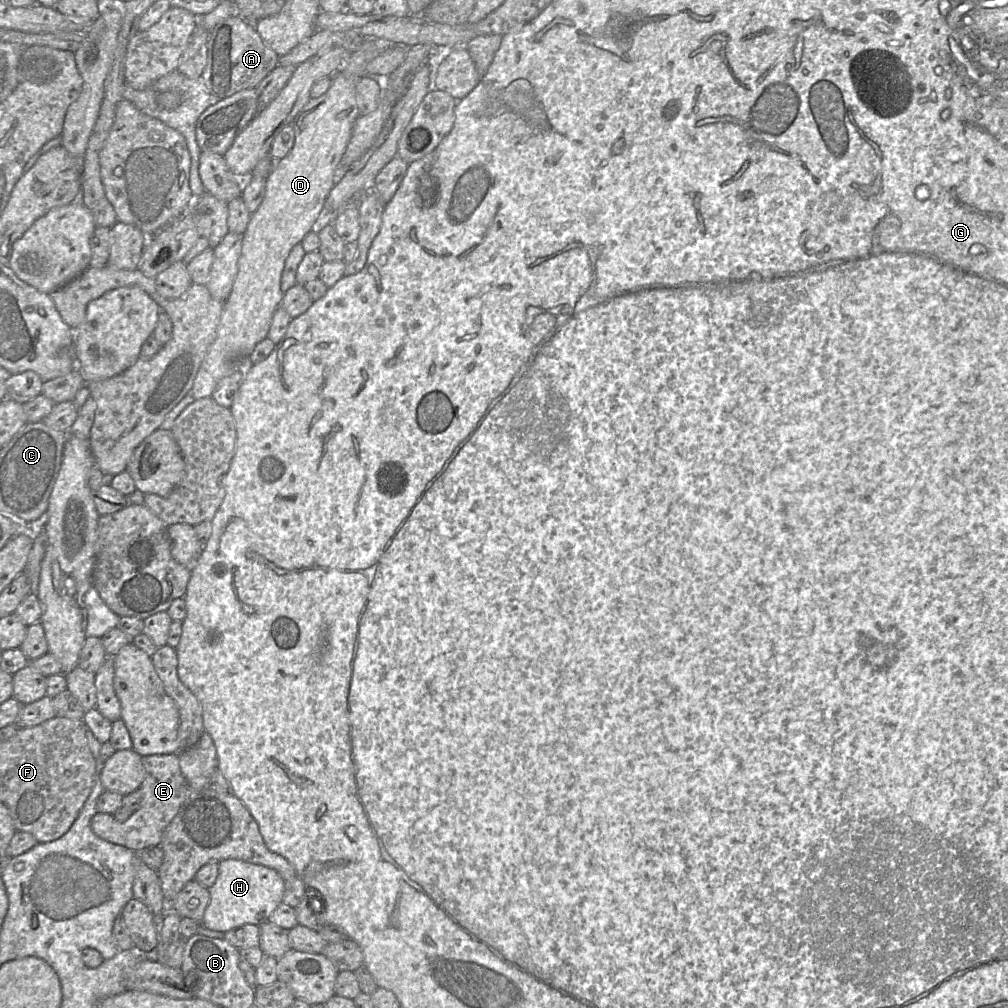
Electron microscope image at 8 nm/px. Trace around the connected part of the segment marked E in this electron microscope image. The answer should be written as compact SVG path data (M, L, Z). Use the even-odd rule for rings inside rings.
M178 753L144 756L142 762L145 777L139 787L142 795L140 808L125 822L119 822L107 813L96 813L91 820L91 829L96 836L133 851L160 844L165 828L176 816L189 792L188 783L179 766Z

